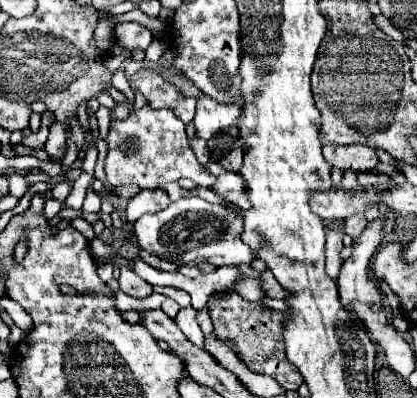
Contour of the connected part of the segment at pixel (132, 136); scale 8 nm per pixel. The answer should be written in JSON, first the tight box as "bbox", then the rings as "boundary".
{"bbox":[106,109,214,189],"boundary":[[[142,109],[130,113],[126,121],[114,123],[116,145],[110,145],[106,155],[106,177],[118,185],[138,185],[140,189],[158,189],[164,183],[192,179],[200,187],[212,187],[214,177],[198,163],[184,129],[184,123],[168,109]]]}

